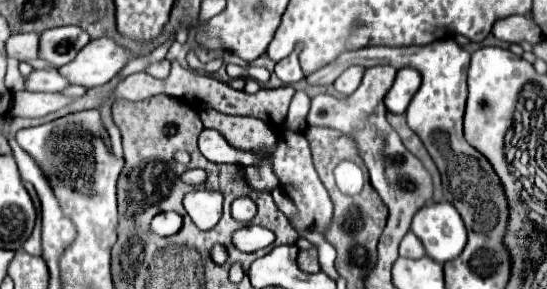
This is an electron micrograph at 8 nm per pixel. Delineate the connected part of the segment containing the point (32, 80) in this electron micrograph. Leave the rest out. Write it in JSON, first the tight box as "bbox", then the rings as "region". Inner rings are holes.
{"bbox":[25,70,69,92],"region":[[[33,70],[25,78],[27,92],[59,92],[67,86],[69,86],[69,82],[61,74],[53,74],[49,70]]]}

